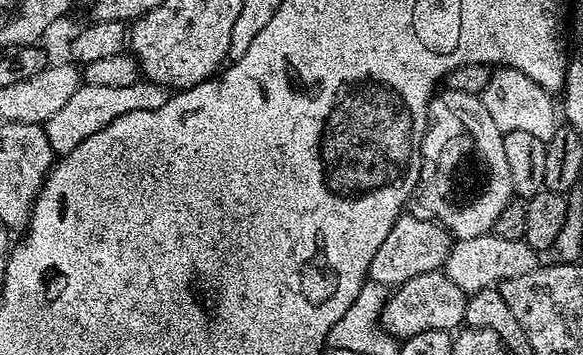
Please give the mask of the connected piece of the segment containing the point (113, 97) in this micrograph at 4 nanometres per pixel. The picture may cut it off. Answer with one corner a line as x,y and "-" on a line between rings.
139,81
127,88
105,88
104,85
81,84
76,93
68,99
67,105
54,113
44,124
46,136
55,154
61,157
76,149
76,146
92,133
99,132
105,125
111,124
117,117
124,116
125,113
139,112
142,109
160,108
166,103
167,98
168,93
165,88
149,81

